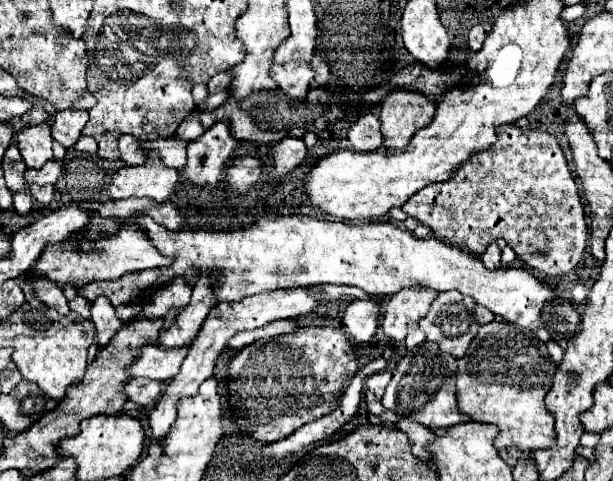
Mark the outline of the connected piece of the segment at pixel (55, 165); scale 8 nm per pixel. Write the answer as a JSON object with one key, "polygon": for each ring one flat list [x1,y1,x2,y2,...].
{"polygon":[[49,160,43,170,39,168,39,172,35,172,35,168,27,170,25,180,37,182,37,184,55,184,55,180,59,178,59,174,63,170,63,164,65,164,65,160]]}

